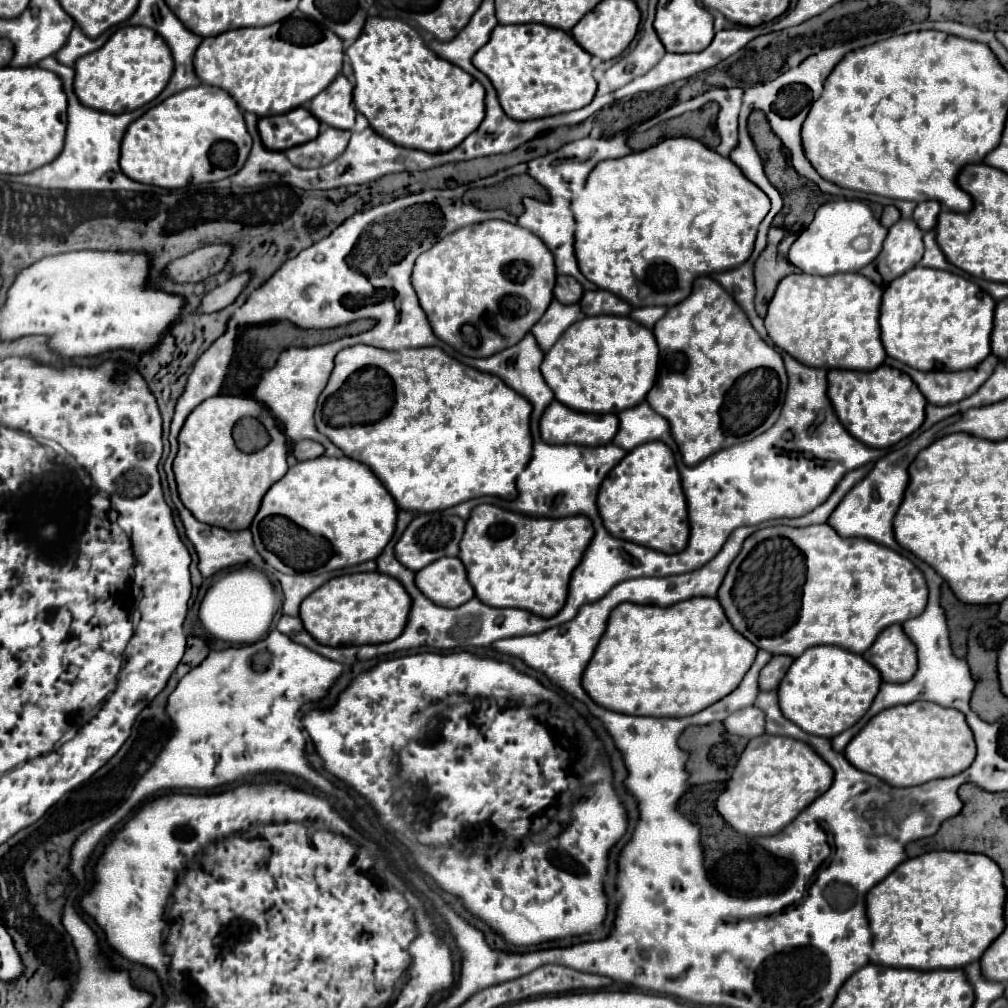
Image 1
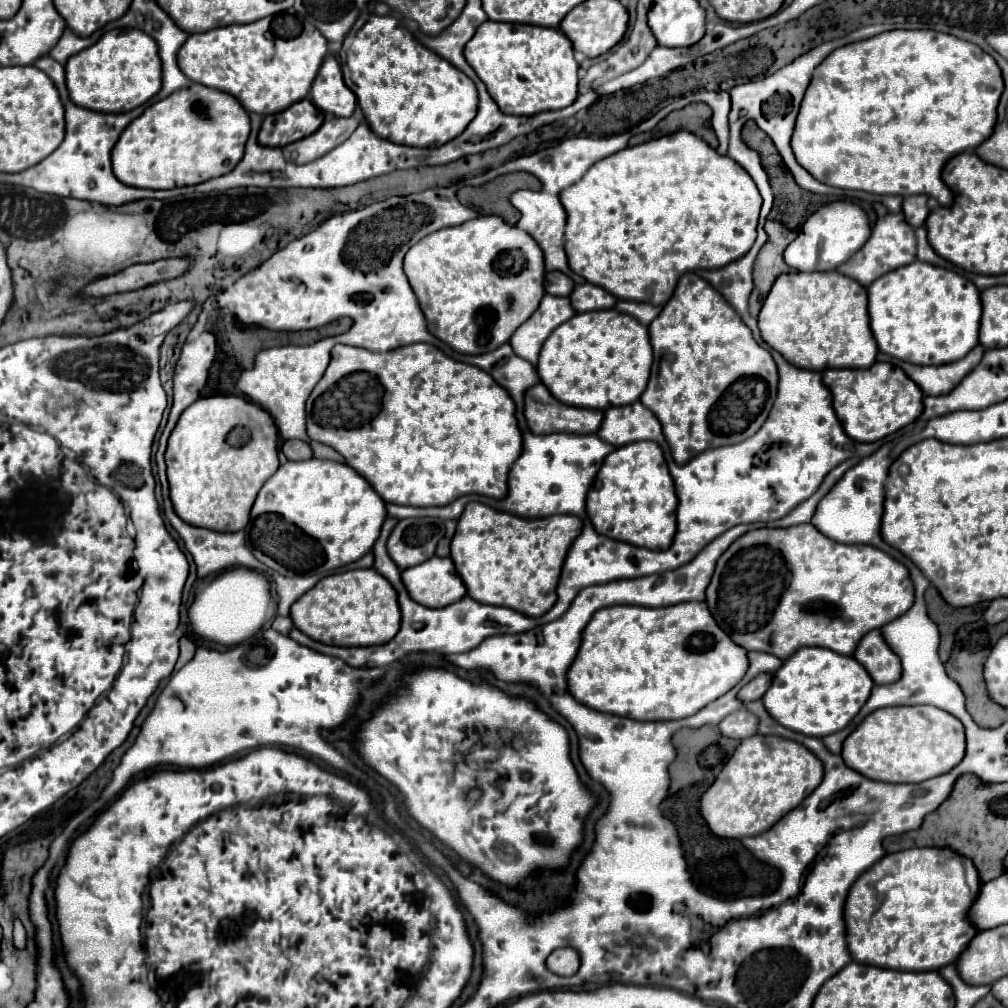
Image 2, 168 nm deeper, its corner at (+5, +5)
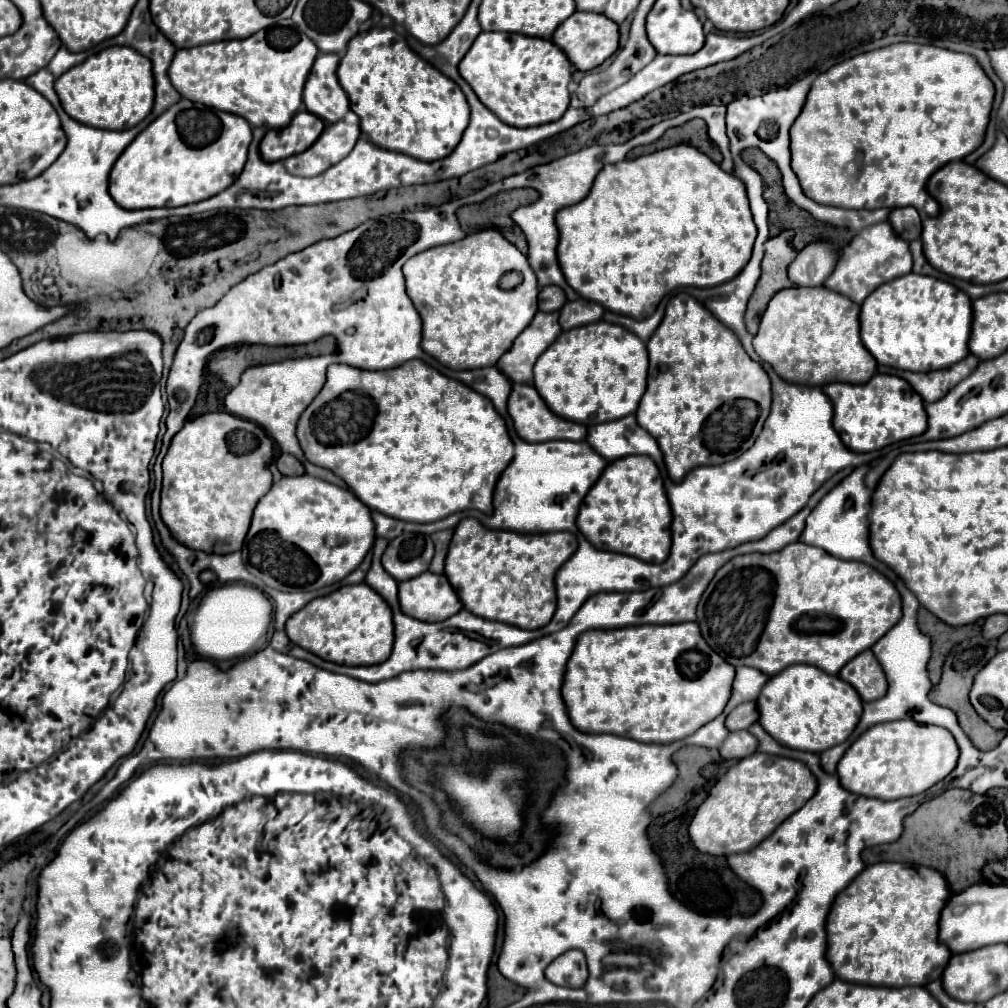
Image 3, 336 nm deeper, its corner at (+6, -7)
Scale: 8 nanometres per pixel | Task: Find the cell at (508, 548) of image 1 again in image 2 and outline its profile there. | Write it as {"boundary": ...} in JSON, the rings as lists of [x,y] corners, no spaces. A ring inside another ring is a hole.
{"boundary":[[[469,503],[459,517],[455,537],[451,541],[451,559],[459,577],[465,581],[467,595],[479,603],[511,607],[529,617],[545,615],[557,601],[557,581],[571,543],[581,533],[581,519],[575,515],[551,515],[543,519],[523,519],[511,513],[495,511],[483,503]]]}

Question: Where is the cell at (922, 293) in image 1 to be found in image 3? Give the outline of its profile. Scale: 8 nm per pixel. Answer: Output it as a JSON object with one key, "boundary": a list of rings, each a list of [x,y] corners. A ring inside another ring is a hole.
{"boundary":[[[908,273],[892,279],[872,291],[860,309],[860,337],[866,349],[882,365],[928,371],[944,369],[962,361],[968,351],[972,325],[972,301],[954,285],[928,277]]]}

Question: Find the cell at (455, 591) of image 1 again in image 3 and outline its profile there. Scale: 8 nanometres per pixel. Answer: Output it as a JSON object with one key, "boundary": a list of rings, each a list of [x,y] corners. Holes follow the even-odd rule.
{"boundary":[[[422,573],[412,581],[398,583],[402,613],[418,621],[444,621],[462,609],[462,601],[444,575]]]}

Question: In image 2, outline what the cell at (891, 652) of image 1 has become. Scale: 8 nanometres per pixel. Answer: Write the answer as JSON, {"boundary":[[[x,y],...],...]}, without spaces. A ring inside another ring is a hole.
{"boundary":[[[881,629],[867,633],[859,641],[853,657],[869,671],[875,685],[895,683],[901,677],[901,659],[887,645]]]}

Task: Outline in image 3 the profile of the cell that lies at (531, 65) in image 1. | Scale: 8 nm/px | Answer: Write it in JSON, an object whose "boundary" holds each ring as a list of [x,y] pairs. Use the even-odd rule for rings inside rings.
{"boundary":[[[480,33],[458,65],[478,99],[512,127],[536,127],[556,121],[570,105],[570,61],[552,41],[518,33]]]}

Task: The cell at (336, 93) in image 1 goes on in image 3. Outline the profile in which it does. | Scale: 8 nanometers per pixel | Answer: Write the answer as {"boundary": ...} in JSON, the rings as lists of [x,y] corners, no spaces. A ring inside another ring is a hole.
{"boundary":[[[318,55],[308,81],[304,85],[304,107],[320,117],[322,121],[336,123],[350,111],[350,101],[344,89],[338,83],[336,67],[338,67],[338,55]]]}

